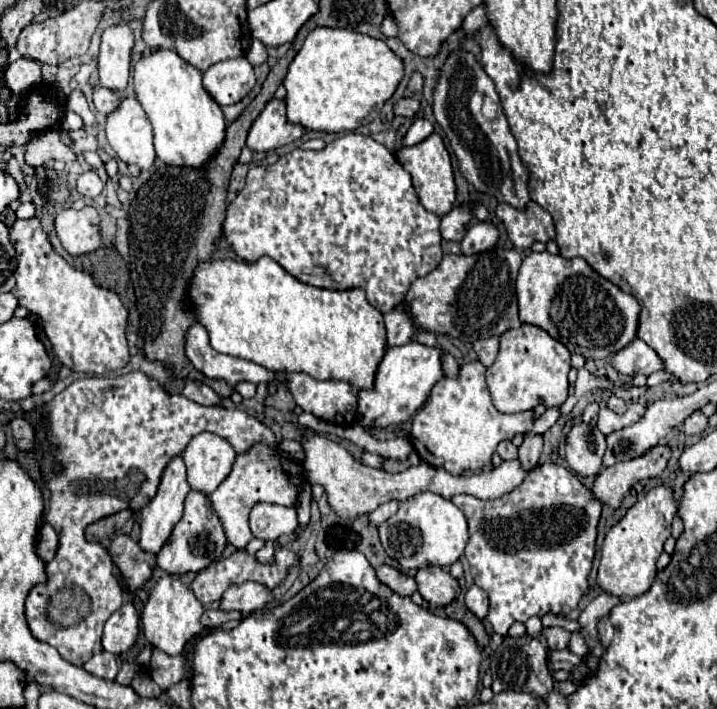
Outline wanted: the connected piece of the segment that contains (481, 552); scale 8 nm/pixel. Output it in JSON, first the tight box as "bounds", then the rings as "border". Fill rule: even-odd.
{"bounds":[455,463,601,635],"border":[[[543,463],[535,467],[525,481],[493,501],[481,501],[473,495],[455,495],[455,505],[465,513],[469,521],[469,543],[465,557],[471,565],[475,585],[489,595],[489,623],[499,635],[507,635],[515,621],[525,623],[529,617],[543,617],[547,613],[569,613],[577,609],[583,593],[587,591],[587,575],[595,557],[597,523],[601,515],[601,503],[593,499],[591,491],[583,487],[577,475],[561,465]]]}

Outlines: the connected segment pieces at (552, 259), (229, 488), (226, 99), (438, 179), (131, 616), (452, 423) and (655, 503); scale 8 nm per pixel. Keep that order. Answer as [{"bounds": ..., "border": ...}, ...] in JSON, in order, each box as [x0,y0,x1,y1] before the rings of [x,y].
[{"bounds":[515,251,639,359],"border":[[[547,251],[529,253],[521,263],[515,289],[519,319],[545,329],[571,353],[581,353],[587,359],[605,359],[609,353],[617,353],[635,339],[639,315],[637,299],[603,279],[581,257],[563,259]]]},{"bounds":[209,447,305,549],"border":[[[251,447],[245,453],[237,455],[237,461],[235,461],[229,477],[217,487],[217,491],[213,491],[209,495],[213,509],[225,527],[229,543],[243,549],[253,539],[249,525],[247,525],[249,511],[253,509],[253,505],[275,503],[275,505],[283,505],[283,507],[295,507],[303,483],[305,483],[303,465],[299,461],[287,459],[283,453],[279,453],[275,449]]]},{"bounds":[203,57,255,105],"border":[[[245,57],[219,61],[203,73],[203,87],[219,105],[233,105],[241,101],[253,85],[255,71]]]},{"bounds":[397,133,455,217],"border":[[[433,133],[433,135],[429,135],[429,139],[413,145],[413,147],[401,147],[397,159],[411,173],[413,187],[415,187],[423,207],[439,217],[449,213],[449,209],[455,205],[455,179],[453,179],[451,157],[449,157],[449,151],[447,151],[441,135]]]},{"bounds":[103,603,139,653],"border":[[[133,603],[121,605],[105,623],[103,649],[109,653],[125,653],[139,635],[139,615]]]},{"bounds":[411,361,531,475],"border":[[[473,361],[461,365],[455,379],[443,377],[433,387],[429,401],[413,415],[411,443],[425,463],[441,467],[451,475],[463,475],[467,471],[473,473],[487,469],[499,441],[527,433],[531,427],[531,411],[505,415],[493,407],[491,395],[485,385],[485,367],[479,361]]]},{"bounds":[597,485,677,597],"border":[[[657,485],[643,499],[639,499],[625,513],[625,517],[615,527],[611,527],[603,541],[597,585],[615,597],[643,595],[657,575],[655,563],[663,553],[663,543],[671,537],[671,523],[675,517],[677,503],[673,497],[673,489],[669,489],[667,485]]]}]

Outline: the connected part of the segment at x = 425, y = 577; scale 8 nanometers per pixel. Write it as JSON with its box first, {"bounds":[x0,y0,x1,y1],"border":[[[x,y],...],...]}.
{"bounds":[415,567,459,607],"border":[[[423,567],[417,571],[415,581],[419,593],[433,607],[445,607],[459,595],[459,583],[441,567]]]}

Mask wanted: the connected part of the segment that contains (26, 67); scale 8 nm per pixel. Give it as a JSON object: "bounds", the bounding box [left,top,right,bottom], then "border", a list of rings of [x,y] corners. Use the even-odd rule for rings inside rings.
{"bounds":[5,57,43,95],"border":[[[23,57],[17,59],[15,63],[11,63],[7,67],[5,83],[15,95],[23,95],[23,93],[33,91],[33,87],[43,83],[39,63],[33,59],[23,59]]]}

